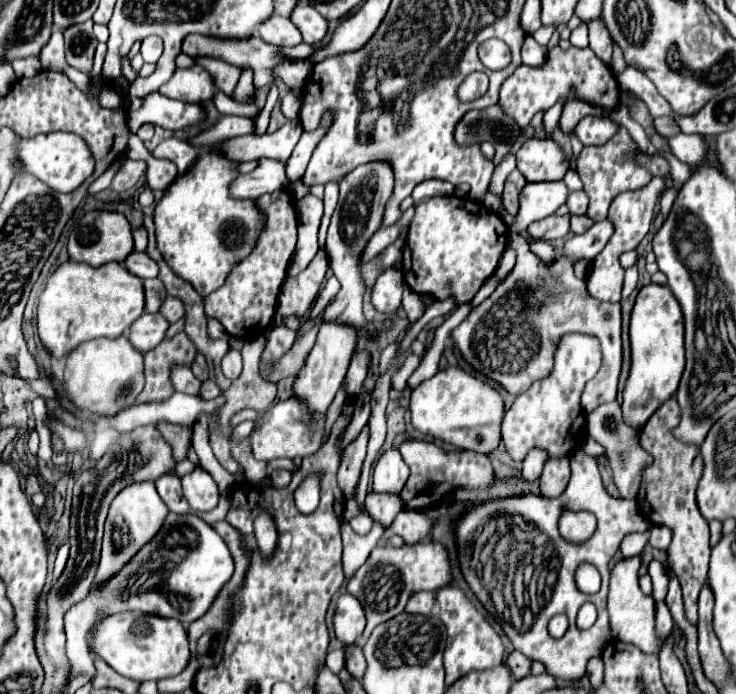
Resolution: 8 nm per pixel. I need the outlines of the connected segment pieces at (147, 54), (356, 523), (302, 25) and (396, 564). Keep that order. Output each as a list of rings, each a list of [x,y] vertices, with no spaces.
[[[146,37],[146,39],[142,41],[140,53],[142,53],[142,57],[144,57],[146,63],[156,63],[156,61],[160,59],[162,52],[163,41],[160,37]]]
[[[364,509],[350,521],[352,529],[358,533],[358,535],[368,535],[370,529],[372,529],[372,519],[364,513]]]
[[[296,5],[290,21],[300,29],[304,43],[316,43],[322,41],[326,31],[328,31],[328,23],[324,17],[320,17],[320,13],[316,9],[312,9],[310,5]]]
[[[422,541],[422,543],[414,543],[414,545],[402,545],[402,547],[392,547],[392,545],[378,545],[370,557],[366,559],[366,563],[354,573],[354,577],[348,581],[346,591],[350,595],[354,595],[368,619],[366,631],[360,637],[360,643],[364,643],[368,637],[368,633],[372,633],[372,629],[392,617],[396,617],[398,613],[404,611],[406,601],[412,593],[418,591],[436,591],[444,585],[448,585],[452,581],[452,569],[450,569],[450,553],[442,543],[436,541]]]

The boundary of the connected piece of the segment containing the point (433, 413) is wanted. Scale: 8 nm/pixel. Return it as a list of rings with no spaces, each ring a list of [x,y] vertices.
[[[446,367],[432,379],[422,381],[410,395],[412,425],[434,439],[450,443],[458,449],[490,455],[500,445],[500,425],[504,419],[504,399],[480,377],[460,369]]]

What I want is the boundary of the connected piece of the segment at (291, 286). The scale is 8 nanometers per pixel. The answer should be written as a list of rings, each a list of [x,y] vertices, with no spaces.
[[[318,251],[318,255],[300,275],[288,277],[278,296],[276,313],[283,317],[290,313],[298,313],[302,317],[310,309],[316,293],[320,291],[328,265],[330,263],[326,253]]]

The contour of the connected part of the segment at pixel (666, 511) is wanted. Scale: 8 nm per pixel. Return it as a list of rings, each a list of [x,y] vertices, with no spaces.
[[[672,397],[664,401],[658,411],[646,421],[640,429],[640,447],[648,451],[654,461],[642,469],[642,483],[638,491],[638,507],[654,525],[664,525],[672,531],[668,553],[668,567],[678,577],[686,617],[692,625],[698,621],[698,595],[706,583],[708,561],[710,561],[710,531],[708,521],[702,517],[696,505],[696,487],[704,471],[704,461],[700,455],[700,447],[678,441],[672,435],[672,429],[680,423],[680,407]]]

